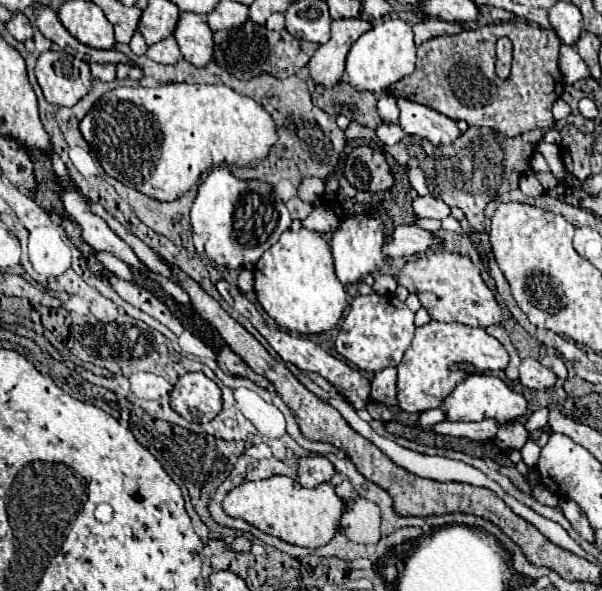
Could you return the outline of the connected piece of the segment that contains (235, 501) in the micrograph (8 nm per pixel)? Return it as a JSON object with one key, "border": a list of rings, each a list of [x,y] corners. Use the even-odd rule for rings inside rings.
{"border":[[[272,475],[262,481],[246,481],[234,487],[224,497],[222,509],[226,515],[244,519],[246,523],[286,543],[316,549],[326,545],[338,531],[338,519],[342,517],[344,503],[334,493],[330,483],[320,483],[314,489],[306,489],[286,475]]]}

